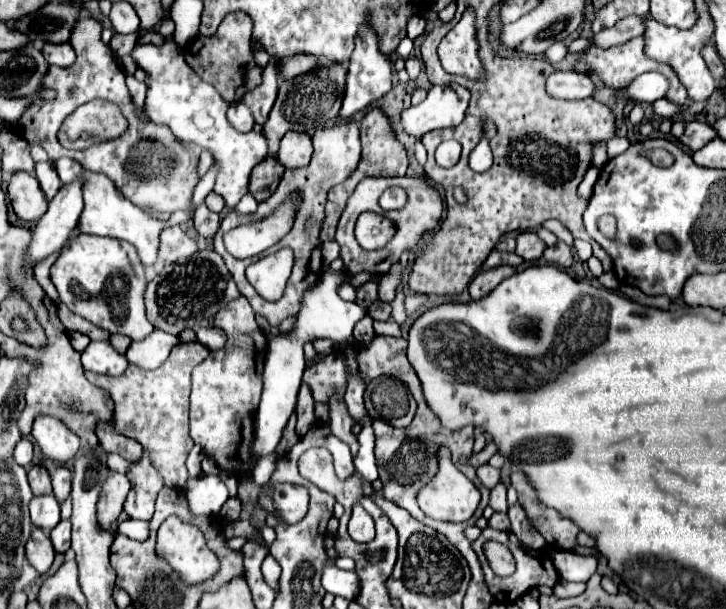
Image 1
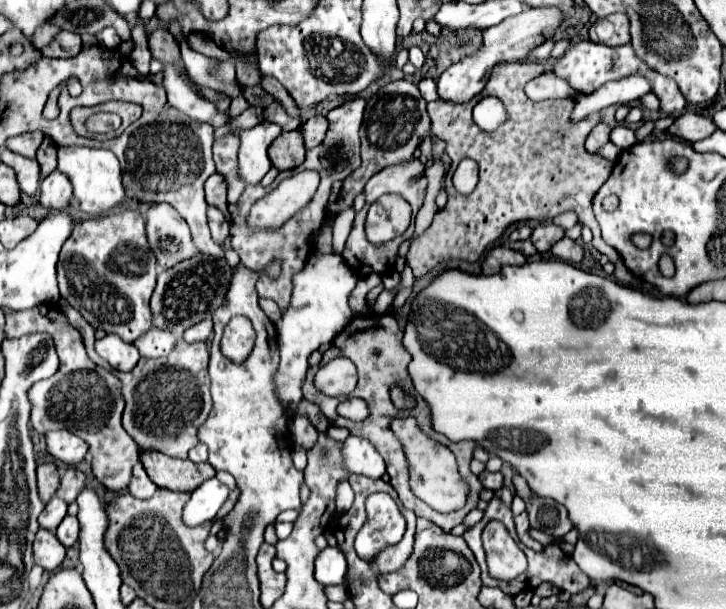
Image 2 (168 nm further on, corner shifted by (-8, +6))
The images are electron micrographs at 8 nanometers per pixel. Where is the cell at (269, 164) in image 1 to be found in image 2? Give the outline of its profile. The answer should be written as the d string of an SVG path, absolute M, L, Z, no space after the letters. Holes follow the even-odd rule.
M298 129L290 133L282 133L268 149L272 167L276 167L278 171L288 171L304 163L304 153L306 149L304 149L304 141Z

